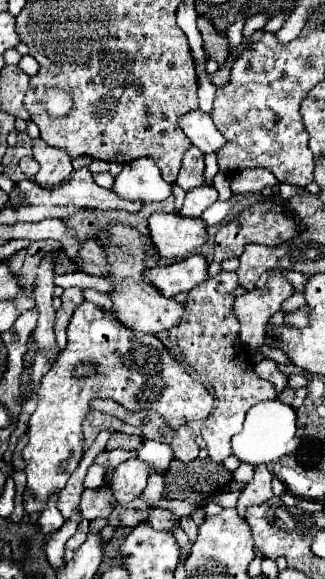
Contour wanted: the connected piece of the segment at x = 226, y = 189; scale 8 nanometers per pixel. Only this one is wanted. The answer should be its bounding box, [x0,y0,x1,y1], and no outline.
[213,171,233,201]

